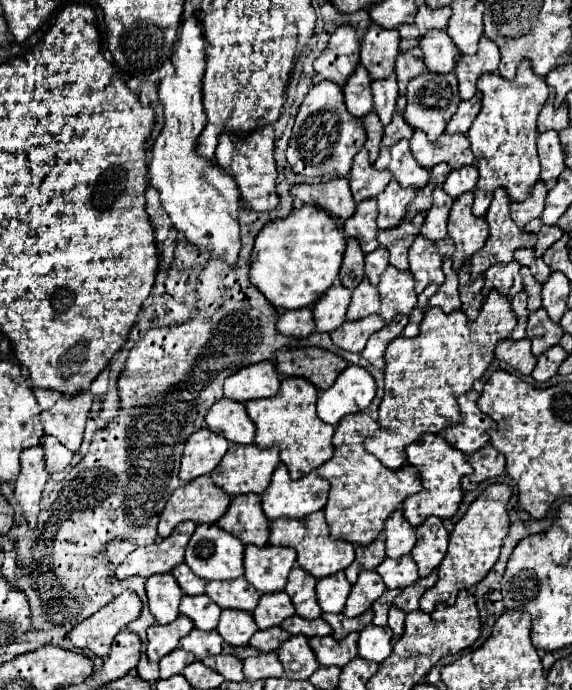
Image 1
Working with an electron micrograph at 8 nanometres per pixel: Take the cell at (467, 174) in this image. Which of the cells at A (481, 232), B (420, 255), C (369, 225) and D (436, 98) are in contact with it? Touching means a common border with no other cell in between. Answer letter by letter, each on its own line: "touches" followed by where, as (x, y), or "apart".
A: touches (463, 192)
B: apart
C: apart
D: apart

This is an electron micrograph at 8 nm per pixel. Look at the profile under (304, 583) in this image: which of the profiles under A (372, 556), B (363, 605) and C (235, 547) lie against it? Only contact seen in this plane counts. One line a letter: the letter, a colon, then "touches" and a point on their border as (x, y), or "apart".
A: apart
B: apart
C: apart

